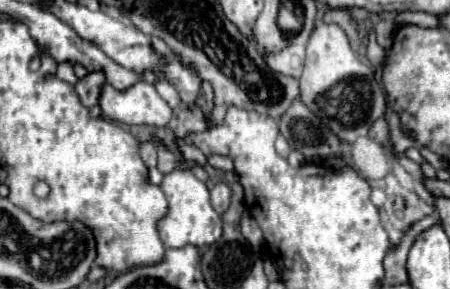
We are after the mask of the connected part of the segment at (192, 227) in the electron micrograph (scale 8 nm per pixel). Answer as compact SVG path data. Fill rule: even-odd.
M174 169L174 171L164 175L160 187L162 187L162 191L164 191L166 199L168 199L168 213L156 225L164 247L180 249L180 247L184 247L188 243L192 243L196 247L208 247L208 245L216 243L216 239L220 239L220 235L222 235L222 219L210 205L210 195L208 195L206 183L198 181L192 175L192 171Z

